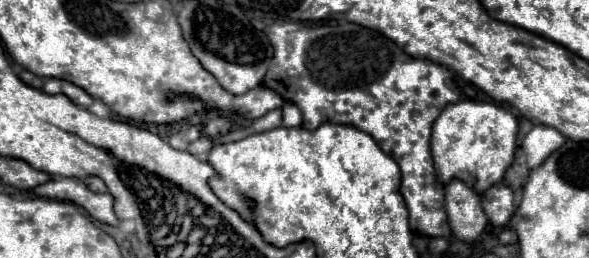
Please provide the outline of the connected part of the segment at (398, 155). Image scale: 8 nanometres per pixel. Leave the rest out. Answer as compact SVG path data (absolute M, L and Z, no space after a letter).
M278 20L266 26L264 34L274 48L274 58L262 84L298 106L304 116L302 126L308 130L322 122L336 122L370 134L400 166L400 192L408 206L410 230L428 238L448 238L450 226L432 162L430 134L442 108L460 100L452 74L432 60L408 56L384 34L346 20L318 26Z

